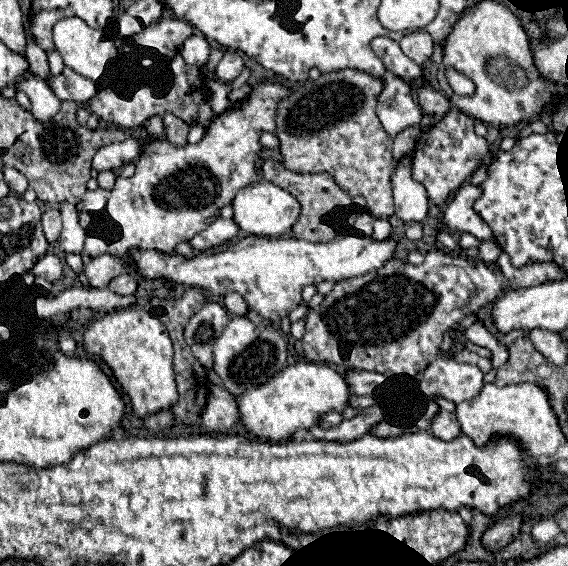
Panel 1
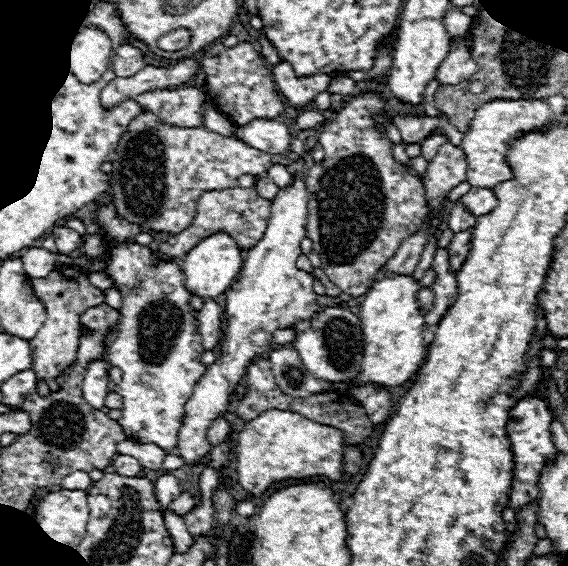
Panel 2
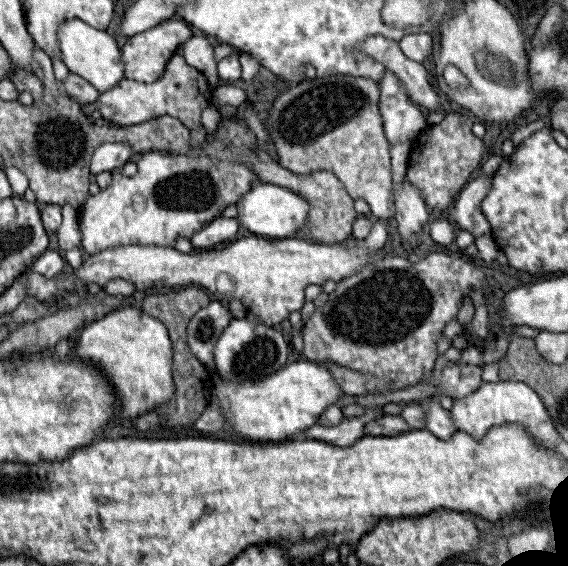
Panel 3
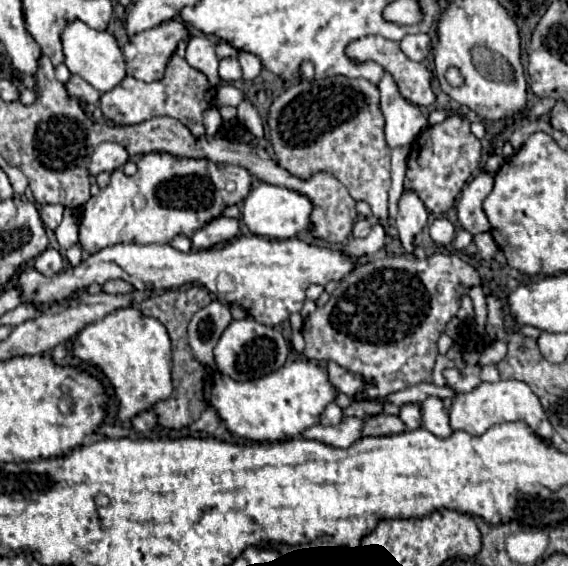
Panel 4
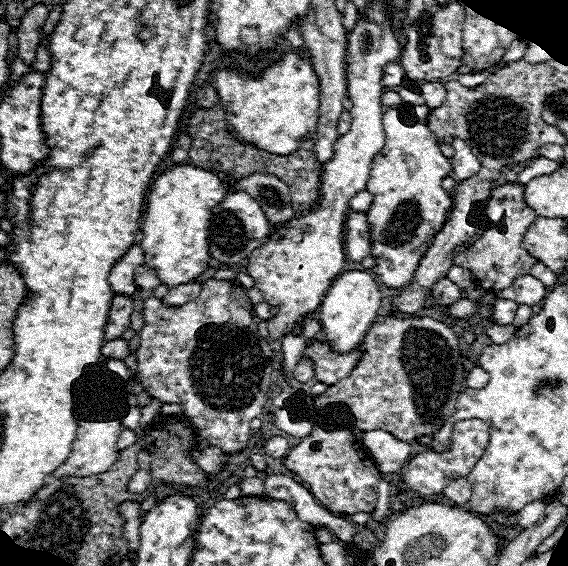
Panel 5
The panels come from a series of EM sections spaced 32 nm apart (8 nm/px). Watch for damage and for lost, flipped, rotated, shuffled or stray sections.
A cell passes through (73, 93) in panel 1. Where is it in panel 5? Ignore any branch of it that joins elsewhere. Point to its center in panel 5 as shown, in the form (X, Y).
(539, 165)

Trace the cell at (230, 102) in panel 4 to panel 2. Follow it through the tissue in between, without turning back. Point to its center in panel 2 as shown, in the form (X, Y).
(94, 247)

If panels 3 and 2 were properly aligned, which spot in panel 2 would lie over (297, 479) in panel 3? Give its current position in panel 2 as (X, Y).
(467, 356)

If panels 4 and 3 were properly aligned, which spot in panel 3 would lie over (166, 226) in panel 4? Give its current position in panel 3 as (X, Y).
(166, 226)

